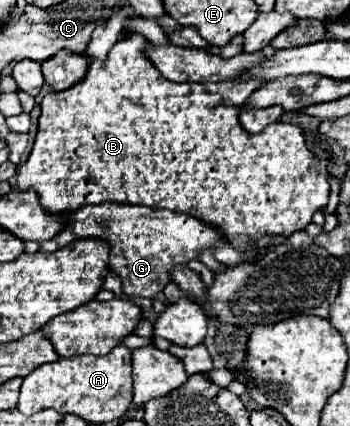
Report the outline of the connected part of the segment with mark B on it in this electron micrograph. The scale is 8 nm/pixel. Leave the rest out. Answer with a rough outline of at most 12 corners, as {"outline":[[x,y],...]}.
{"outline":[[118,41],[42,99],[18,189],[190,213],[236,249],[330,195],[267,81],[172,83]]}

